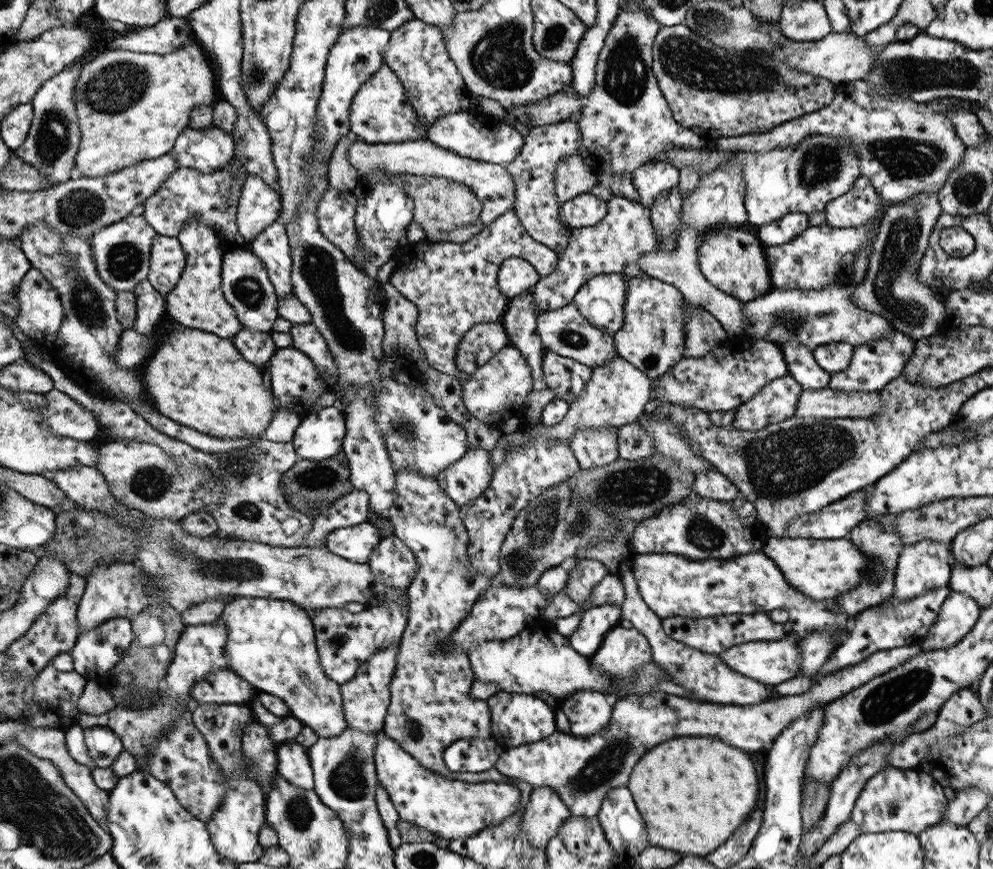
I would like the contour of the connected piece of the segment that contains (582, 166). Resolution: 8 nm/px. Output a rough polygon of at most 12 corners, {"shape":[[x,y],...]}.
{"shape":[[580,155],[561,158],[555,172],[560,210],[564,201],[598,183]]}

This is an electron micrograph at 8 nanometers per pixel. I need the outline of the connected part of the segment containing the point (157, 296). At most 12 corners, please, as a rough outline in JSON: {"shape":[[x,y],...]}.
{"shape":[[147,280],[133,294],[137,301],[133,329],[157,333],[166,310],[165,296]]}

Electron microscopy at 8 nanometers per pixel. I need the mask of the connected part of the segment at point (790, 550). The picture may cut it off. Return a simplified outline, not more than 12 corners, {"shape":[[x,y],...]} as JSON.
{"shape":[[765,538],[794,590],[833,599],[885,573],[849,538]]}

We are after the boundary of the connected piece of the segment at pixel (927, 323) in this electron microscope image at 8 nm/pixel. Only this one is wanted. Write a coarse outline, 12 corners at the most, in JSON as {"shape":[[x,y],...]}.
{"shape":[[938,192],[886,207],[852,291],[916,341],[945,304],[916,276],[942,213]]}

